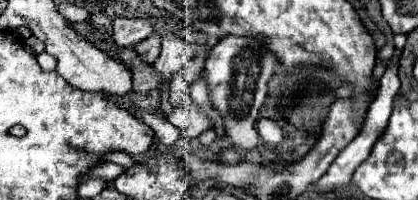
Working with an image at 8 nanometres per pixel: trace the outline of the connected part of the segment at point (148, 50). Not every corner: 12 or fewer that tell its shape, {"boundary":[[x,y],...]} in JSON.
{"boundary":[[160,36],[138,42],[134,50],[142,62],[152,64],[160,54]]}

